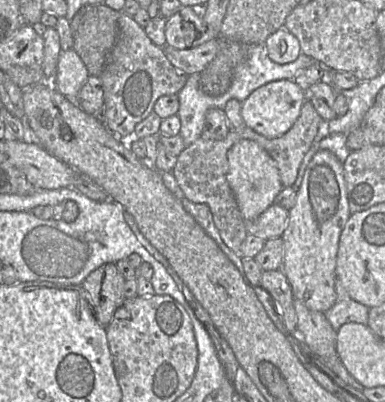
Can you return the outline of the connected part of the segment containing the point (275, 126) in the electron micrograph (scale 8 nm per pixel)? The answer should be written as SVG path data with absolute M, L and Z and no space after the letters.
M293 79L276 80L254 90L242 102L241 115L247 127L266 138L277 138L293 126L306 100L306 93Z

